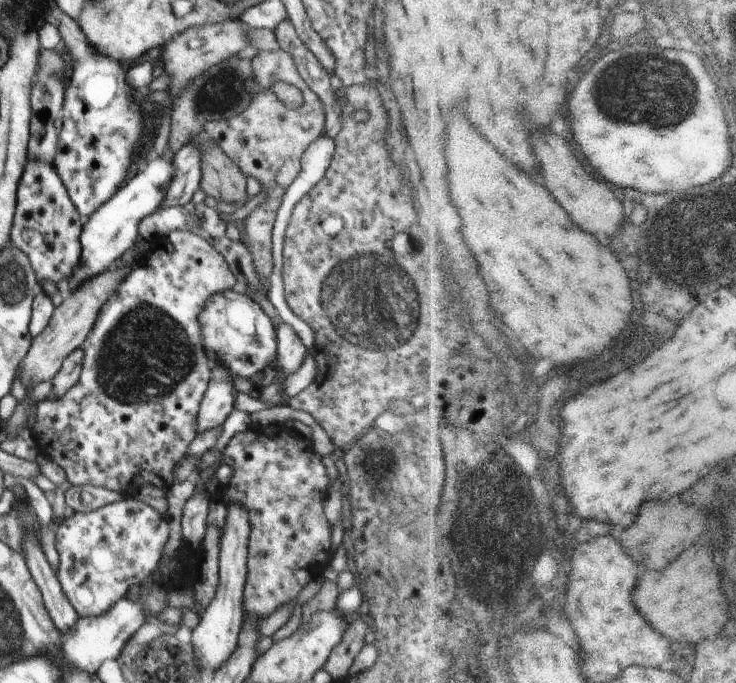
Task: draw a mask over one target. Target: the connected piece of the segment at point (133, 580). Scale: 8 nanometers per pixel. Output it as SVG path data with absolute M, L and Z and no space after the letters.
M138 498L120 499L99 508L65 518L55 531L56 550L60 556L58 580L62 590L81 617L97 617L106 614L120 599L126 598L132 586L142 585L158 568L170 525L166 518Z

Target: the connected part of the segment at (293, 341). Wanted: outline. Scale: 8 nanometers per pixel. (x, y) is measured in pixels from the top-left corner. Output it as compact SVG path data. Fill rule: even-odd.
M284 322L276 327L277 355L274 366L282 369L286 374L294 374L307 357L308 349L296 335L292 327Z

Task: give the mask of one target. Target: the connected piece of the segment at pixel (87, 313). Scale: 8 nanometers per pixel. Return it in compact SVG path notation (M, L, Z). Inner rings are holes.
M118 262L94 279L90 279L81 285L78 284L78 287L73 288L70 298L64 299L63 303L54 309L48 326L46 326L44 332L33 338L31 347L19 364L17 377L20 378L27 389L32 389L40 382L51 381L66 358L74 353L76 349L82 348L86 337L96 322L100 309L114 294L119 282L129 272L130 267L122 267Z

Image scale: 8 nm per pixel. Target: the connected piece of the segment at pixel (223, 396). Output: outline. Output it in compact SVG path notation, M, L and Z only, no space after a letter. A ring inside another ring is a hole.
M217 363L212 366L213 374L197 414L198 433L222 426L233 412L235 396L238 395L228 380L231 377L229 372Z

